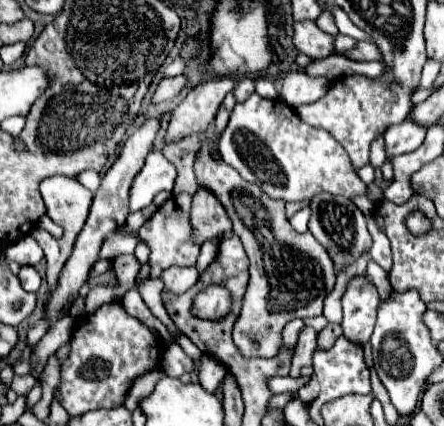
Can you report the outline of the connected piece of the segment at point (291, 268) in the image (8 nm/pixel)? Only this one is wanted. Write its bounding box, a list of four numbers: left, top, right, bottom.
[195,138,335,358]

